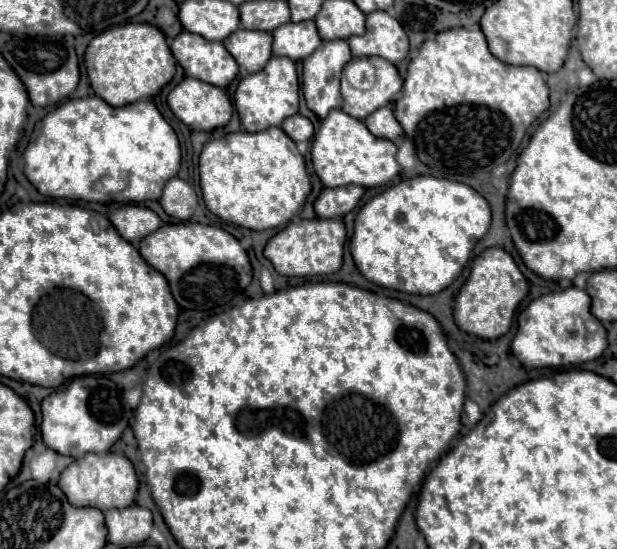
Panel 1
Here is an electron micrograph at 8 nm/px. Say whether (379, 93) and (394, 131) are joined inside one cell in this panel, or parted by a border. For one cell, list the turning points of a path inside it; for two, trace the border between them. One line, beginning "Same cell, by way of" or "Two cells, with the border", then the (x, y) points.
Two cells, with the border (364, 121), (370, 114), (372, 114), (372, 112), (375, 112), (376, 110), (379, 110), (383, 107), (392, 106)

